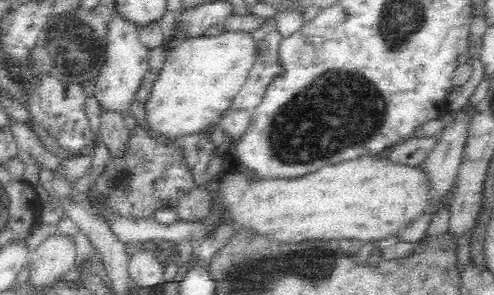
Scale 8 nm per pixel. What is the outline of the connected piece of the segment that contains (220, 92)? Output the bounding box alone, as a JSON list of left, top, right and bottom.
[143,31,255,140]

